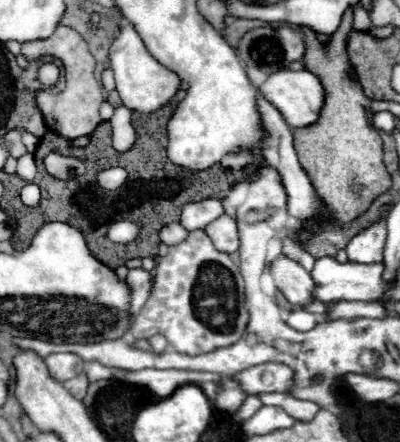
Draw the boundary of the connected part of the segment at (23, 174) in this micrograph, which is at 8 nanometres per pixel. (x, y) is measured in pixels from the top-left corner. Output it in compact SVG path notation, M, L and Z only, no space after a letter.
M24 154L18 158L18 172L16 172L20 178L32 182L32 178L36 176L36 162L34 162L34 154Z

